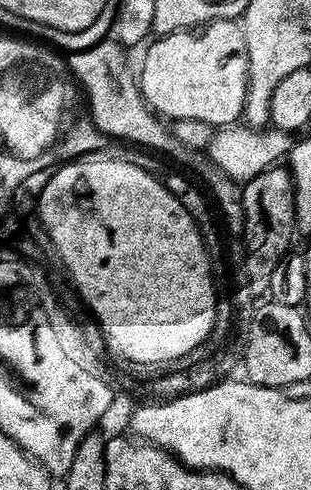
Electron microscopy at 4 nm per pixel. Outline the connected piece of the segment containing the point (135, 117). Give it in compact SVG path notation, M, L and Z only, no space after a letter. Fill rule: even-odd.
M103 40L85 50L74 51L67 55L66 65L86 99L86 109L92 123L100 129L101 135L108 137L109 134L112 138L133 142L136 146L145 146L148 150L169 154L174 161L189 166L193 170L191 173L203 183L206 190L206 185L208 185L207 193L215 205L216 202L220 205L220 210L224 213L225 224L236 232L243 231L244 192L241 183L228 178L226 172L218 168L218 164L208 159L205 151L186 148L186 144L174 140L171 129L162 121L161 115L157 114L144 98L144 93L138 85L137 75L134 73L134 66L128 63L128 58L124 54L127 54L125 47L119 42Z

